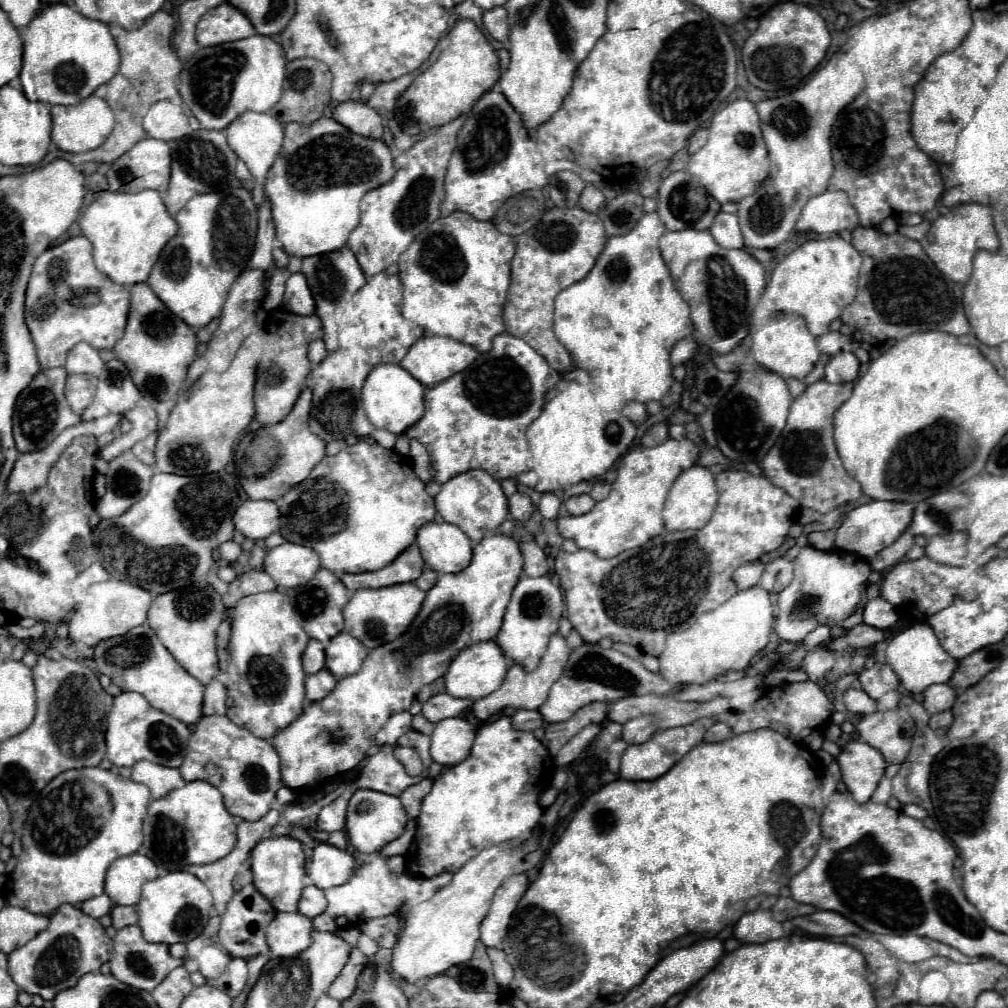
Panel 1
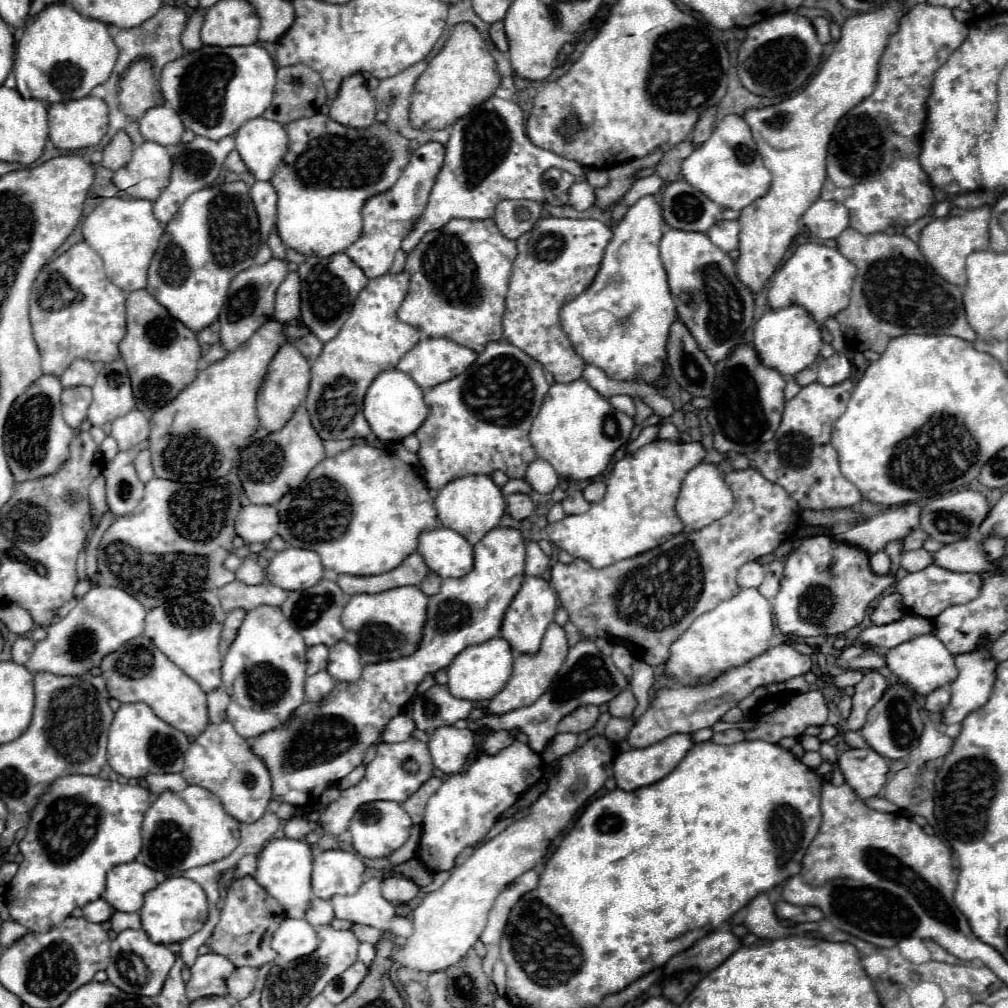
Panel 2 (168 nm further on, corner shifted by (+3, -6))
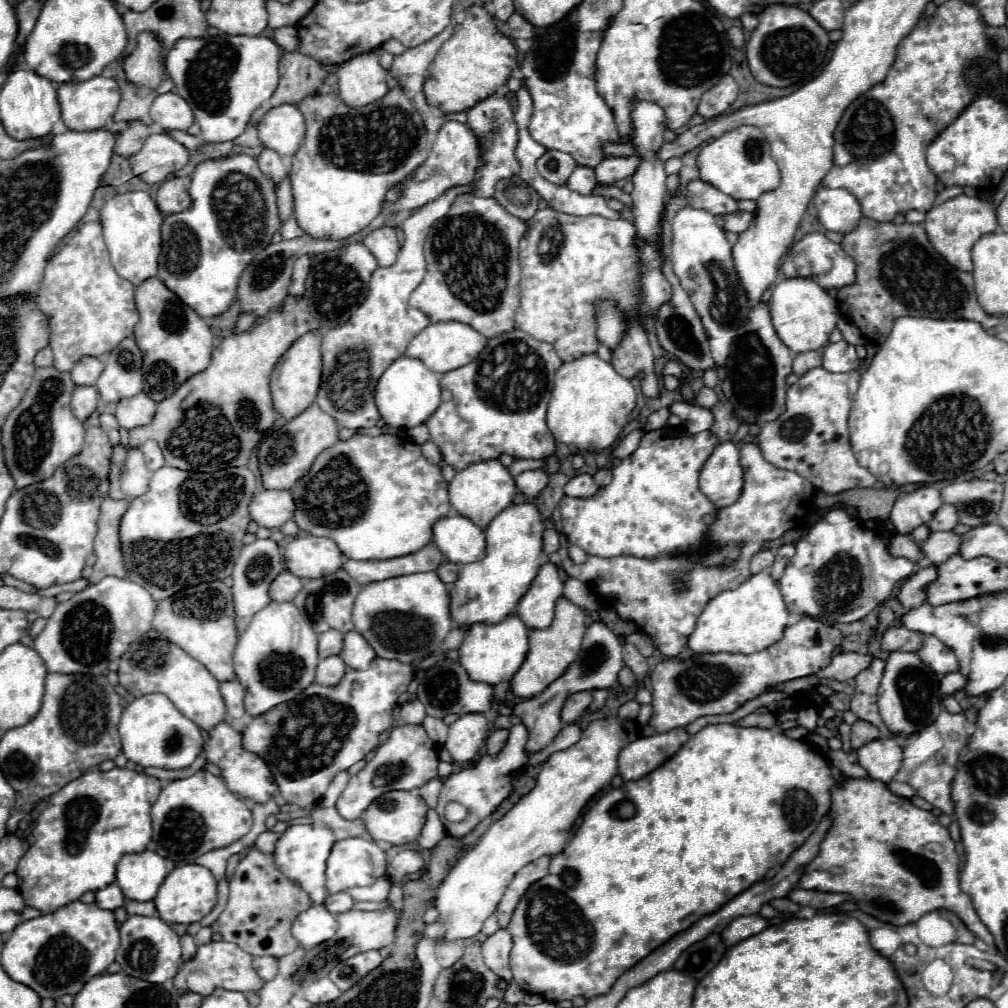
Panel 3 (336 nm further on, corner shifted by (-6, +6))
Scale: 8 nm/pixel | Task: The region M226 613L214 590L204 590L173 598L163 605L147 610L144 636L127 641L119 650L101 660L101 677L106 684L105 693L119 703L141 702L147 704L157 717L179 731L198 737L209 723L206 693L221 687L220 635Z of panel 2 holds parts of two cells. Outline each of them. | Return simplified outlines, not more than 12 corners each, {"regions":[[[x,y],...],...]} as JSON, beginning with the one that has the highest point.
{"regions":[[[214,590],[147,610],[144,636],[205,691],[221,687]],[[135,637],[99,667],[107,697],[198,737],[205,691]]]}

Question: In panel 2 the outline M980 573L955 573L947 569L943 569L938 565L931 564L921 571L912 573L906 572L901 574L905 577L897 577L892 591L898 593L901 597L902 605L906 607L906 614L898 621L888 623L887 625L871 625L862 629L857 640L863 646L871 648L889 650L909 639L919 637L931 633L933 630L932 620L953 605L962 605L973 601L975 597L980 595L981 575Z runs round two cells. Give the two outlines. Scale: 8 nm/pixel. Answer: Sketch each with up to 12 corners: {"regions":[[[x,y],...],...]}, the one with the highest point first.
{"regions":[[[931,564],[892,591],[911,614],[935,620],[980,595],[980,573]],[[907,611],[862,629],[856,641],[879,651],[931,633],[932,620]]]}

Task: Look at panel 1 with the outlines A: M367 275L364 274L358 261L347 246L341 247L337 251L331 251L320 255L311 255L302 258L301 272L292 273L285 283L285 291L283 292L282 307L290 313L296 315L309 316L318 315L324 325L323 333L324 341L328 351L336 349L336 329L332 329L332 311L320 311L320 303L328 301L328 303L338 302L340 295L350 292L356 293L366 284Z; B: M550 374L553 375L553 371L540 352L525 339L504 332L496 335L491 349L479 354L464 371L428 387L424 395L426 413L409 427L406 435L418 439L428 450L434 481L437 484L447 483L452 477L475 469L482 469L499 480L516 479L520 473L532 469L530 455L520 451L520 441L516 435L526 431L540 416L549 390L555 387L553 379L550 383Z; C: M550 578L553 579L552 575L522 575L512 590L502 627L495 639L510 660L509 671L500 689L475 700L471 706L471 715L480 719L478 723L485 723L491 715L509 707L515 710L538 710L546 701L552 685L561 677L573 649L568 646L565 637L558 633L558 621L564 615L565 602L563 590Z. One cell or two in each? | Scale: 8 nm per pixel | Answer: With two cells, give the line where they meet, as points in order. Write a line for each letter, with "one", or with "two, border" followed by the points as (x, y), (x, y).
A: two, border (301, 271), (311, 293), (315, 313)
B: one
C: two, border (557, 632), (549, 637), (539, 663), (531, 671), (526, 671), (515, 661), (510, 663)

